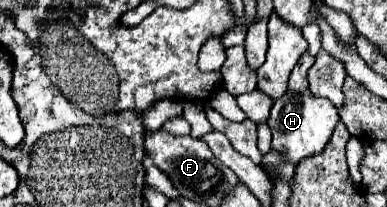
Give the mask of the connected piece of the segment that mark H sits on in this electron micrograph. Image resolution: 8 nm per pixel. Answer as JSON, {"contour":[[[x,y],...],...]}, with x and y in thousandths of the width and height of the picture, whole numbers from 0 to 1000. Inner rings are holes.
{"contour":[[[796,435],[786,454],[739,444],[729,473],[718,473],[703,502],[703,531],[698,531],[698,570],[693,570],[693,609],[703,628],[698,715],[708,734],[734,744],[739,783],[765,802],[786,763],[801,763],[811,744],[827,744],[827,725],[837,725],[873,580],[879,580],[873,531],[842,473],[817,473]]]}

